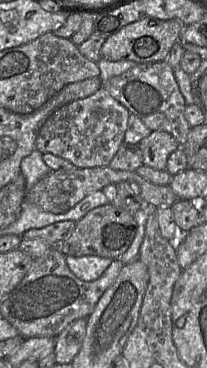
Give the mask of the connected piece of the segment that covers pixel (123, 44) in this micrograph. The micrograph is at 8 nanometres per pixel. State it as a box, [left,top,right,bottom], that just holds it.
[100,16,184,64]

